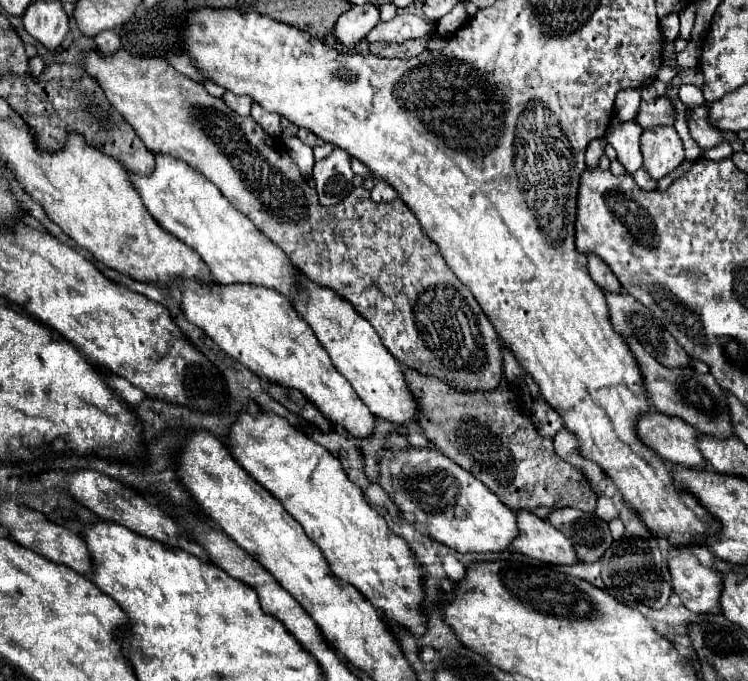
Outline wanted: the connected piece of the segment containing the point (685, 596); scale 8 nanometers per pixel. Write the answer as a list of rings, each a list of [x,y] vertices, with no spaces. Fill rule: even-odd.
[[[672,546],[668,550],[668,570],[672,576],[672,588],[688,610],[696,614],[718,612],[722,576],[716,570],[702,566],[690,548]]]

